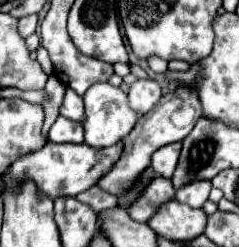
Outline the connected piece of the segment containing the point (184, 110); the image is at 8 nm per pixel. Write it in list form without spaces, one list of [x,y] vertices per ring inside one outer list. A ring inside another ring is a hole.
[[[175,89],[173,93],[167,93],[159,99],[159,103],[145,113],[137,125],[133,127],[133,131],[125,137],[123,141],[123,153],[117,159],[117,163],[97,181],[97,185],[107,191],[113,193],[117,197],[125,195],[135,181],[141,177],[141,173],[149,167],[151,163],[151,155],[153,151],[157,151],[163,145],[175,143],[175,141],[183,141],[185,135],[191,133],[193,125],[201,119],[201,105],[197,105],[197,97],[193,97],[193,93],[185,93],[185,89]]]

